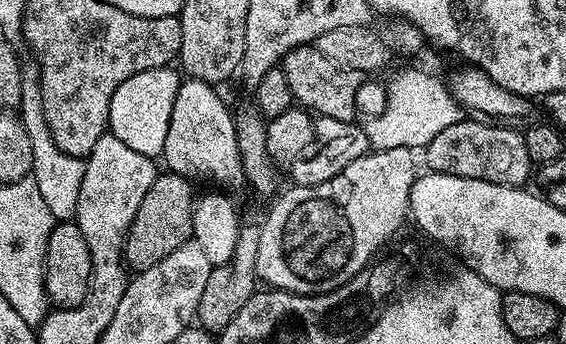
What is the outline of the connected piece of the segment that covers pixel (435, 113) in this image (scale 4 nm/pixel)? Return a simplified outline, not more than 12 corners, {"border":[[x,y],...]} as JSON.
{"border":[[420,68],[388,80],[366,124],[373,149],[438,134],[459,120],[445,81]]}

